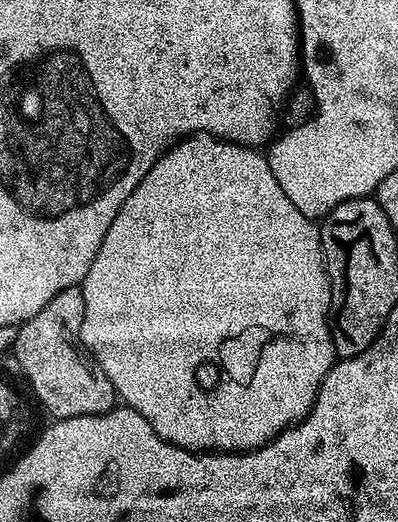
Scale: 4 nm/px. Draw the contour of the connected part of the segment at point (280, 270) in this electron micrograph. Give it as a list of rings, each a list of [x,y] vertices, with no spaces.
[[[193,133],[183,141],[177,141],[167,153],[157,159],[154,167],[150,167],[150,171],[146,171],[142,183],[138,183],[138,187],[134,187],[134,191],[130,191],[130,199],[126,199],[126,203],[122,203],[122,207],[118,207],[118,215],[114,215],[114,223],[110,223],[110,227],[106,231],[106,239],[102,239],[102,247],[98,247],[98,255],[94,255],[94,263],[90,263],[90,271],[86,271],[82,288],[84,290],[84,314],[80,328],[80,344],[84,346],[88,356],[100,366],[106,379],[110,379],[117,398],[127,408],[138,411],[138,415],[142,415],[142,419],[146,419],[146,423],[150,423],[150,427],[154,427],[154,431],[162,440],[169,441],[170,444],[183,449],[193,449],[196,453],[209,451],[249,453],[251,449],[260,449],[267,441],[273,441],[281,431],[297,425],[312,410],[314,399],[322,387],[322,379],[326,379],[326,375],[338,360],[336,348],[332,342],[332,326],[330,324],[332,285],[328,282],[328,266],[324,263],[324,248],[320,242],[320,225],[313,218],[302,215],[302,211],[298,211],[298,207],[294,207],[294,203],[290,203],[286,191],[282,191],[278,179],[274,179],[274,171],[270,171],[267,156],[259,148],[239,145],[233,141],[223,141],[222,138],[212,137],[208,133]]]

